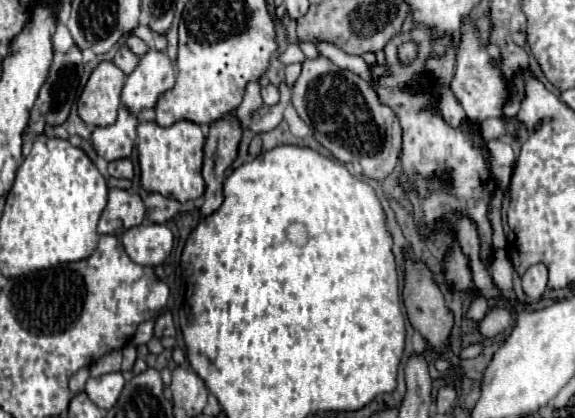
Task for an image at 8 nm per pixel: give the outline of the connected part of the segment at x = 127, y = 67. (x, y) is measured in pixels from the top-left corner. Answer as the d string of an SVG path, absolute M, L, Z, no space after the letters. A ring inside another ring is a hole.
M122 45L122 47L116 51L116 55L114 55L114 63L116 63L126 75L130 75L130 73L136 69L136 65L138 65L138 57L136 57L126 45Z

